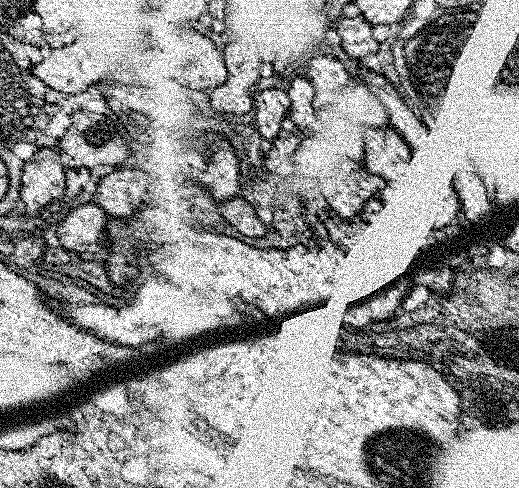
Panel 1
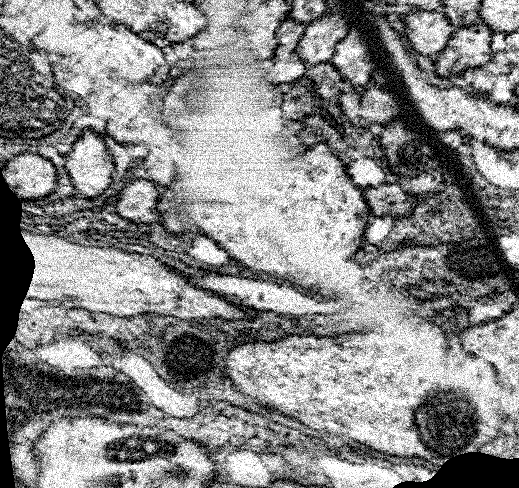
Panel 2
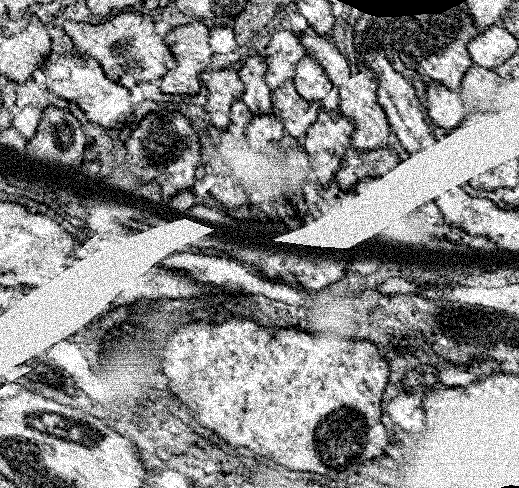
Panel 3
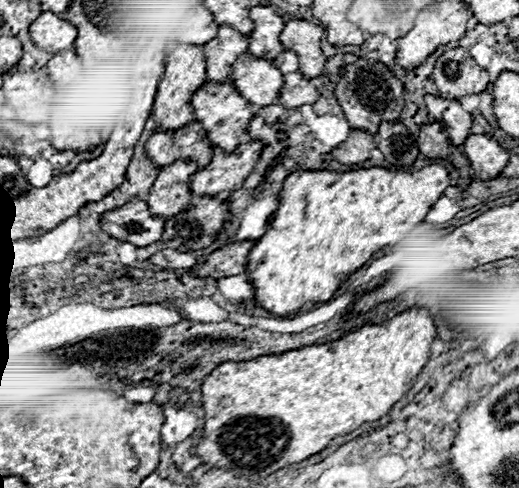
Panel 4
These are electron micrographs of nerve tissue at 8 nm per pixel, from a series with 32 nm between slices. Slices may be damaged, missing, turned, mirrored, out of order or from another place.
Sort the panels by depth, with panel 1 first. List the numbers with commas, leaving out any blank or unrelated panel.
1, 2, 3, 4

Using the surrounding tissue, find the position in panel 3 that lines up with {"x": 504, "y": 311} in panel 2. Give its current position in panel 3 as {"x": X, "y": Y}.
{"x": 475, "y": 379}

